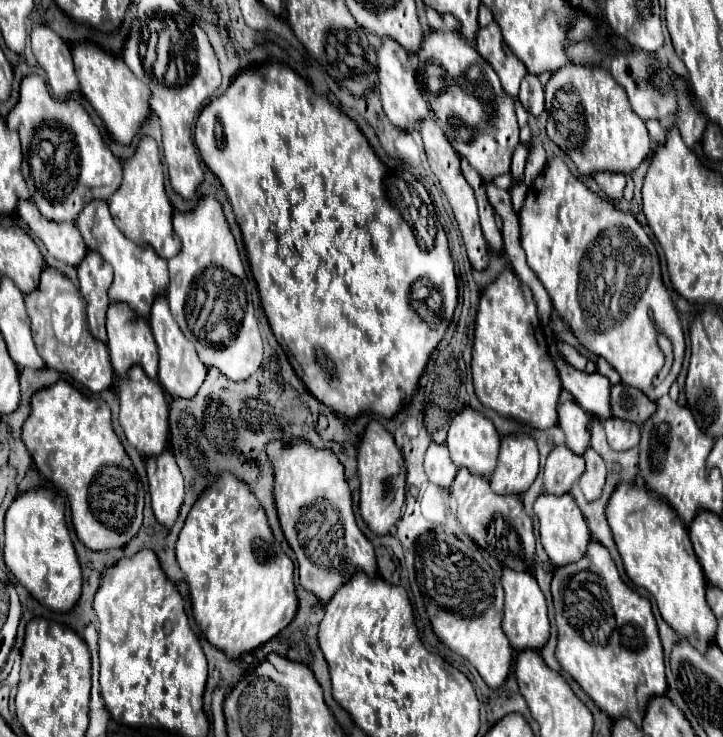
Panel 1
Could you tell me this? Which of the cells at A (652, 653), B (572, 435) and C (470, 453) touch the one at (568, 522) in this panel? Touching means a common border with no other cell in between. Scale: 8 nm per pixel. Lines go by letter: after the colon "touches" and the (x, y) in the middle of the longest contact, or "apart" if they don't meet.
A: touches (578, 559)
B: apart
C: apart

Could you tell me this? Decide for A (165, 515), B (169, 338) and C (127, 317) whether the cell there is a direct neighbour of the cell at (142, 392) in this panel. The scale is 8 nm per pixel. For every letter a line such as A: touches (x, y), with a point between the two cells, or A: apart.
A: touches (158, 455)
B: touches (162, 388)
C: touches (143, 371)

